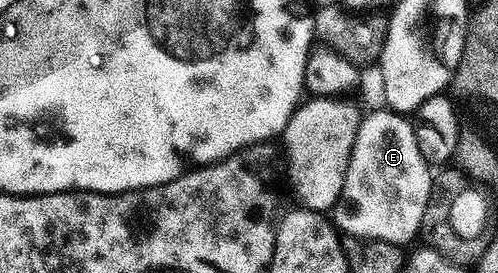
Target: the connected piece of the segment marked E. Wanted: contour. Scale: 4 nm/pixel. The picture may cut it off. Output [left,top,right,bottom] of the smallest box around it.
[331,107,433,247]

